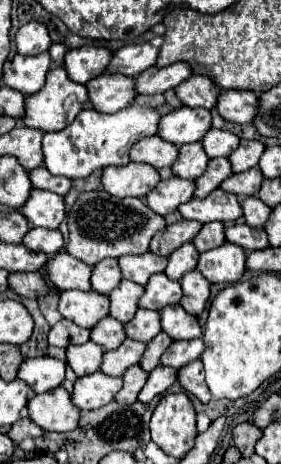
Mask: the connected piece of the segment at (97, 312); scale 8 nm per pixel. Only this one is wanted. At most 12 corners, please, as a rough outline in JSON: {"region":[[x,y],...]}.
{"region":[[62,291],[62,317],[94,327],[110,313],[98,291]]}

